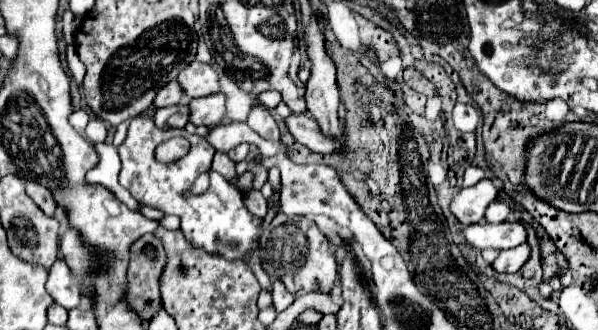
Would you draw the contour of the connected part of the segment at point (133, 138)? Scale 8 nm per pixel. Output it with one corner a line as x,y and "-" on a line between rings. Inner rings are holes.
135,116
129,124
125,142
119,146
119,156
123,164
119,182
131,192
131,196
139,204
157,208
165,214
177,214
181,218
181,232
185,240
191,242
193,246
203,248
209,254
223,256
225,260
245,260
245,256
257,250
259,246
257,238
259,238
259,228
263,224
263,218
257,218
247,210
245,196
237,186
227,182
219,172
213,172
211,168
213,154
215,154
215,148
203,136
191,136
185,130
177,130
177,128
161,130
153,124
153,118
-
175,136
183,136
191,142
189,154
173,164
157,162
153,156
153,150
157,148
157,144
-
205,172
209,174
209,188
203,194
185,196
185,192
189,192
189,188
193,186
193,180

